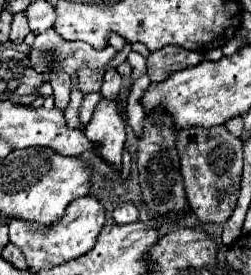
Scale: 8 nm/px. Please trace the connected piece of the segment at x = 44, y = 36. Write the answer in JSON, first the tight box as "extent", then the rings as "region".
{"extent":[29,29,117,73],"region":[[[47,29],[35,37],[29,59],[37,73],[49,73],[57,69],[73,73],[81,67],[107,67],[115,59],[115,55],[117,51],[111,45],[93,49],[91,45],[81,41],[65,41],[55,29]]]}

